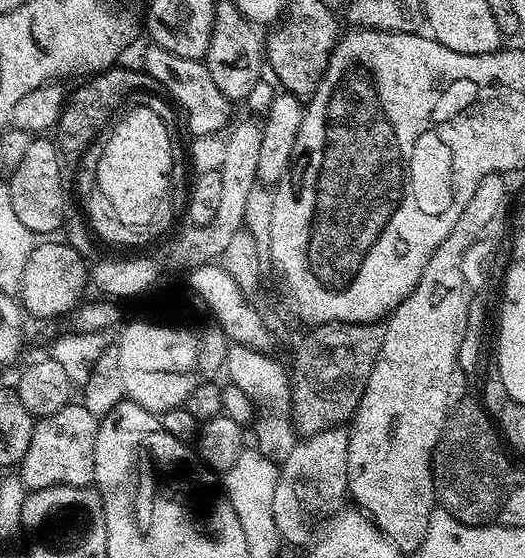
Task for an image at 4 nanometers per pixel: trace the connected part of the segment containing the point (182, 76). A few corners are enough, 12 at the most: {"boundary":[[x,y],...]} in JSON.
{"boundary":[[150,45],[143,69],[185,109],[191,135],[230,125],[204,61]]}

